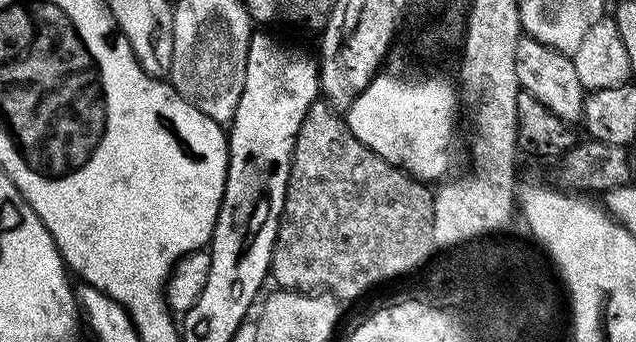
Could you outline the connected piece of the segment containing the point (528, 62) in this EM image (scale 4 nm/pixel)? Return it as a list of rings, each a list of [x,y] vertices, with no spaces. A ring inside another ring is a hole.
[[[522,36],[515,47],[515,76],[519,76],[521,90],[535,96],[543,108],[555,112],[559,120],[570,124],[582,121],[581,113],[585,107],[586,89],[575,72],[575,64],[568,53],[551,48],[539,40]]]

